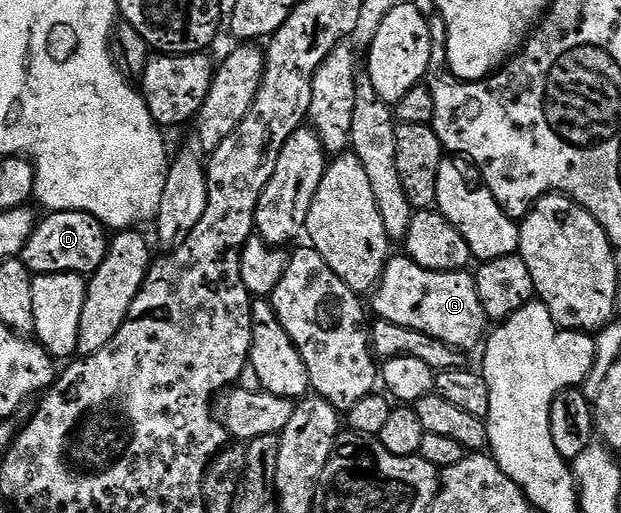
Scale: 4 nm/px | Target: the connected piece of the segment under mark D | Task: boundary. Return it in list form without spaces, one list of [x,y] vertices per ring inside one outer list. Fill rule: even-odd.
[[[66,211],[49,212],[48,218],[37,224],[36,230],[26,243],[22,260],[34,275],[42,273],[79,273],[91,275],[96,272],[108,254],[109,230],[94,215]]]

